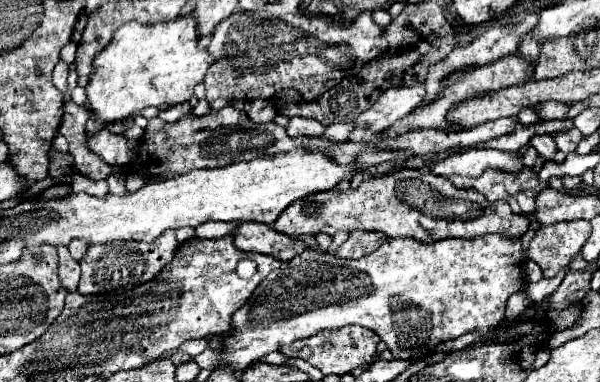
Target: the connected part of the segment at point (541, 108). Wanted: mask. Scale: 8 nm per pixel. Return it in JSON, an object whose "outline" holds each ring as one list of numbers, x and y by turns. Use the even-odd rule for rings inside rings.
{"outline":[[542,102,536,106,540,118,544,120,564,120,568,116,570,104,560,104,560,102]]}

